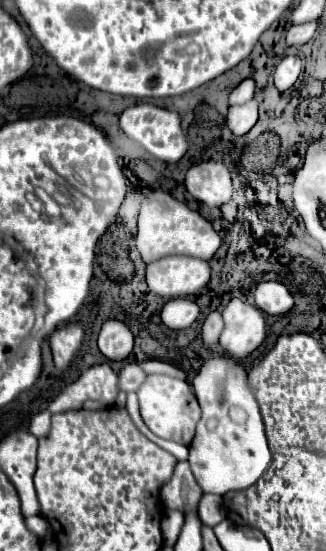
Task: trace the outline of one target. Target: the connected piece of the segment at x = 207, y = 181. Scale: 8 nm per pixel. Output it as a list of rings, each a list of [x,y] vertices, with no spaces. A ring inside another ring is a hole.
[[[202,161],[192,165],[186,173],[186,189],[194,199],[208,207],[220,207],[232,197],[230,171],[220,161]]]

